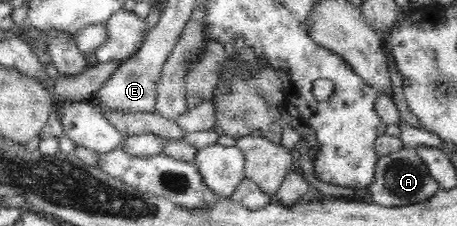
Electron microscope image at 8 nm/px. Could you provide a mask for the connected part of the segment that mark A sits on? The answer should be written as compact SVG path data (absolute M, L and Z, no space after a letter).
M412 148L399 149L397 152L379 157L376 162L372 183L365 188L375 204L386 207L407 206L430 199L439 189L436 181L429 173L426 165L417 158Z

